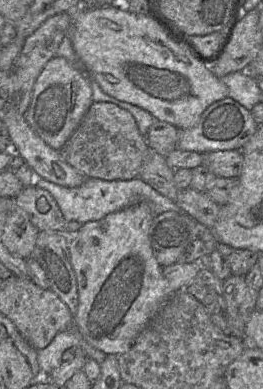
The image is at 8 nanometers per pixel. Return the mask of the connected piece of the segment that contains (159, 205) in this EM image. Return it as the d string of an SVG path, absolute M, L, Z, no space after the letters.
M140 177L113 181L87 178L82 185L73 188L61 186L42 178L35 178L33 185L47 190L53 196L66 222L77 221L84 224L89 221L98 221L110 213L139 202L149 203L155 216L167 211L182 212L175 201L158 193Z

